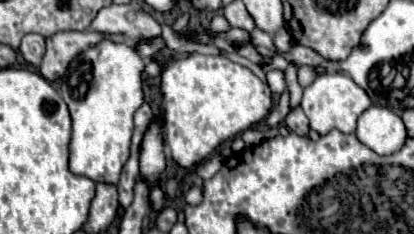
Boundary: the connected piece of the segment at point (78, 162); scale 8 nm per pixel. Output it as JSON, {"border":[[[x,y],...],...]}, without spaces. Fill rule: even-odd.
{"border":[[[110,38],[86,48],[70,62],[60,84],[60,94],[72,116],[70,170],[74,174],[88,176],[94,182],[118,182],[120,170],[130,154],[132,118],[144,104],[142,72],[144,60],[138,50],[124,42],[112,42]]]}

